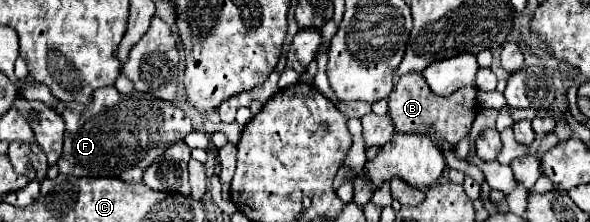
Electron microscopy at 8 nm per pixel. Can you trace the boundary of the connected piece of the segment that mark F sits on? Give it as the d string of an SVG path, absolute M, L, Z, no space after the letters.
M103 87L95 91L89 105L67 103L61 117L65 121L65 143L63 155L57 161L59 171L75 177L117 177L127 183L139 183L143 171L155 161L155 157L163 155L165 147L169 147L175 141L181 141L193 129L191 119L173 103L155 99L153 95L139 91L123 95L115 87Z

